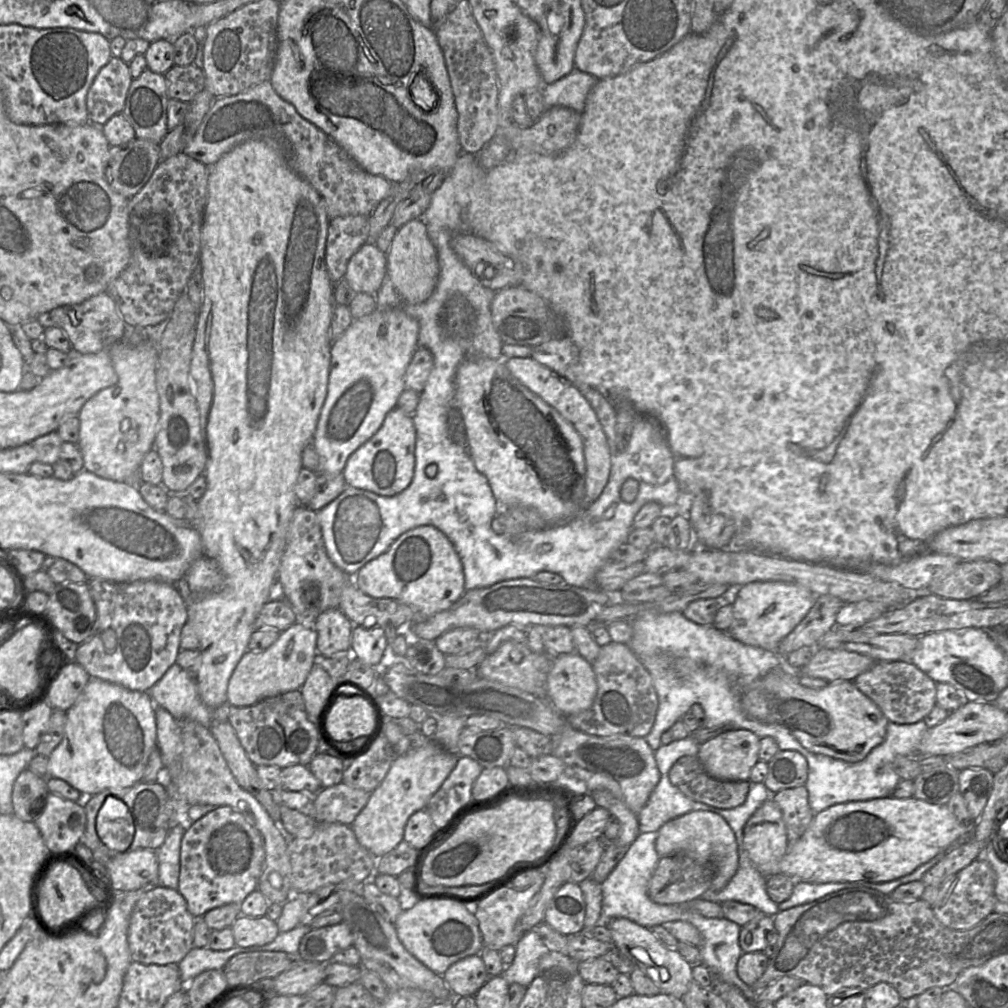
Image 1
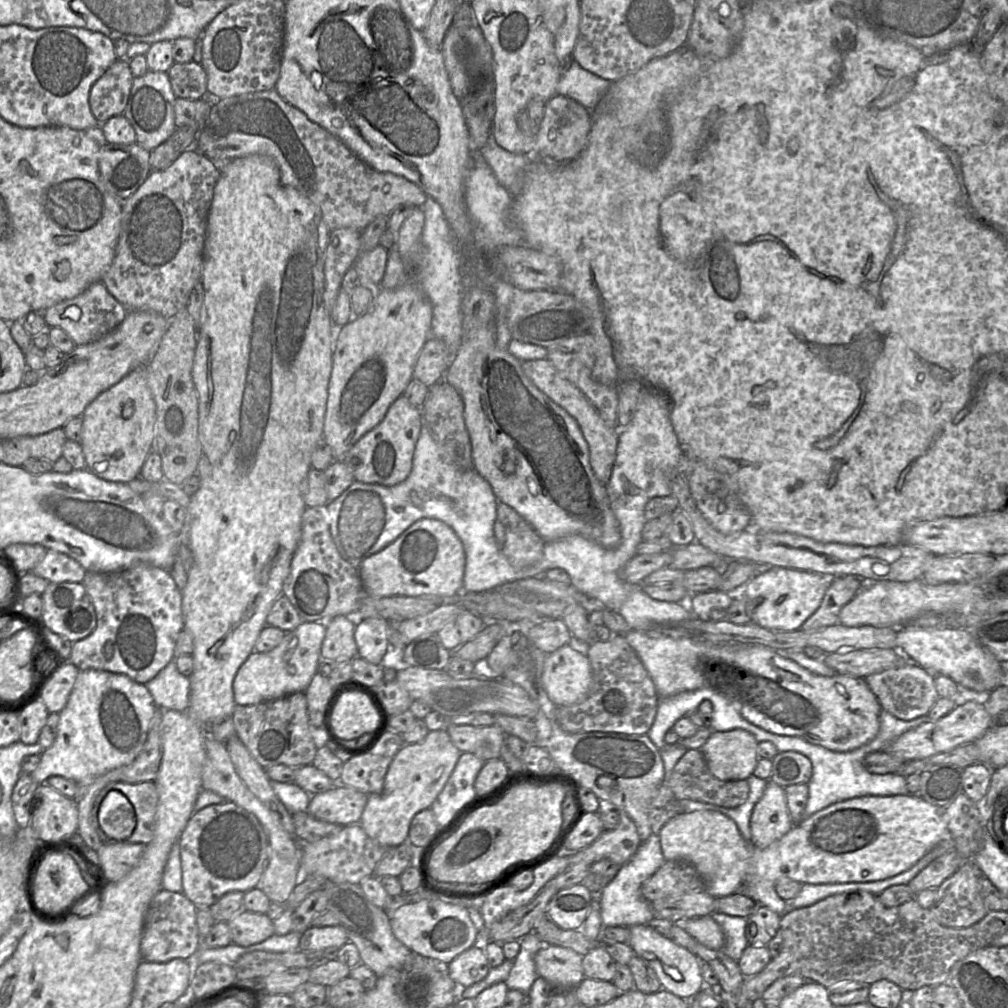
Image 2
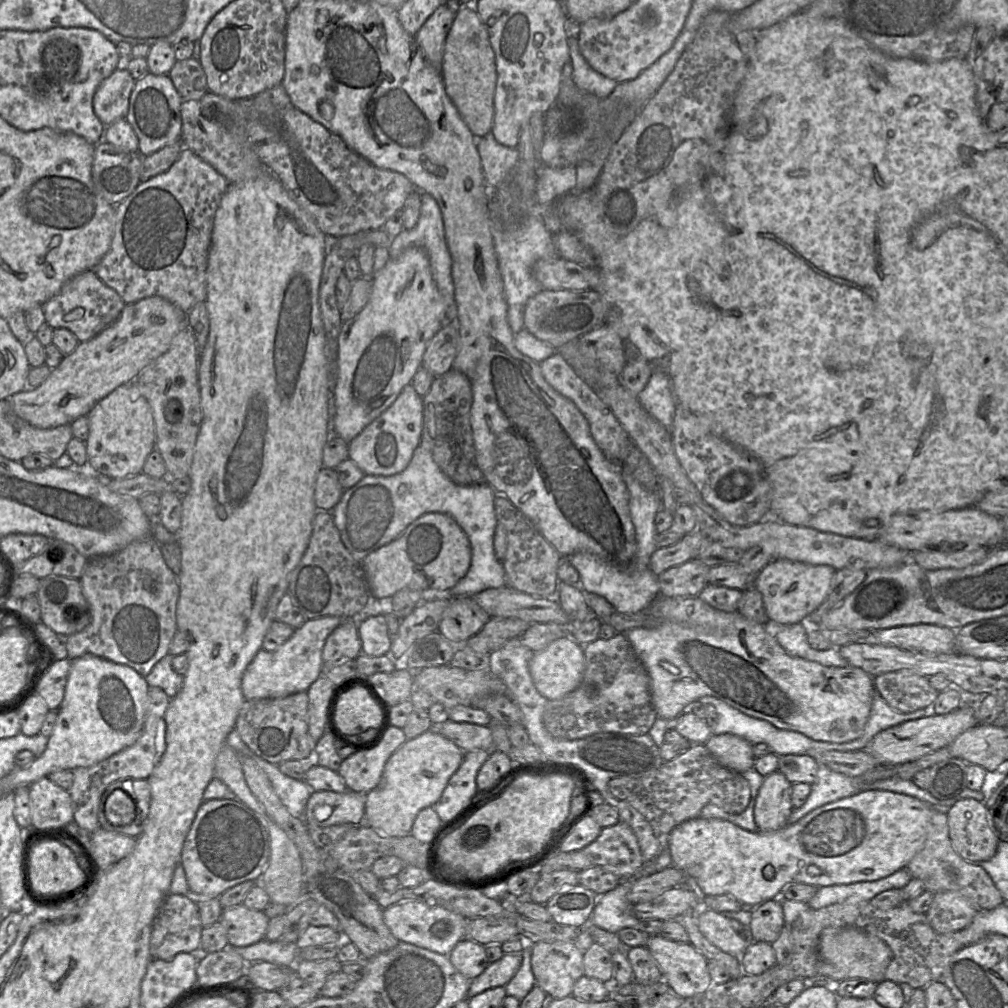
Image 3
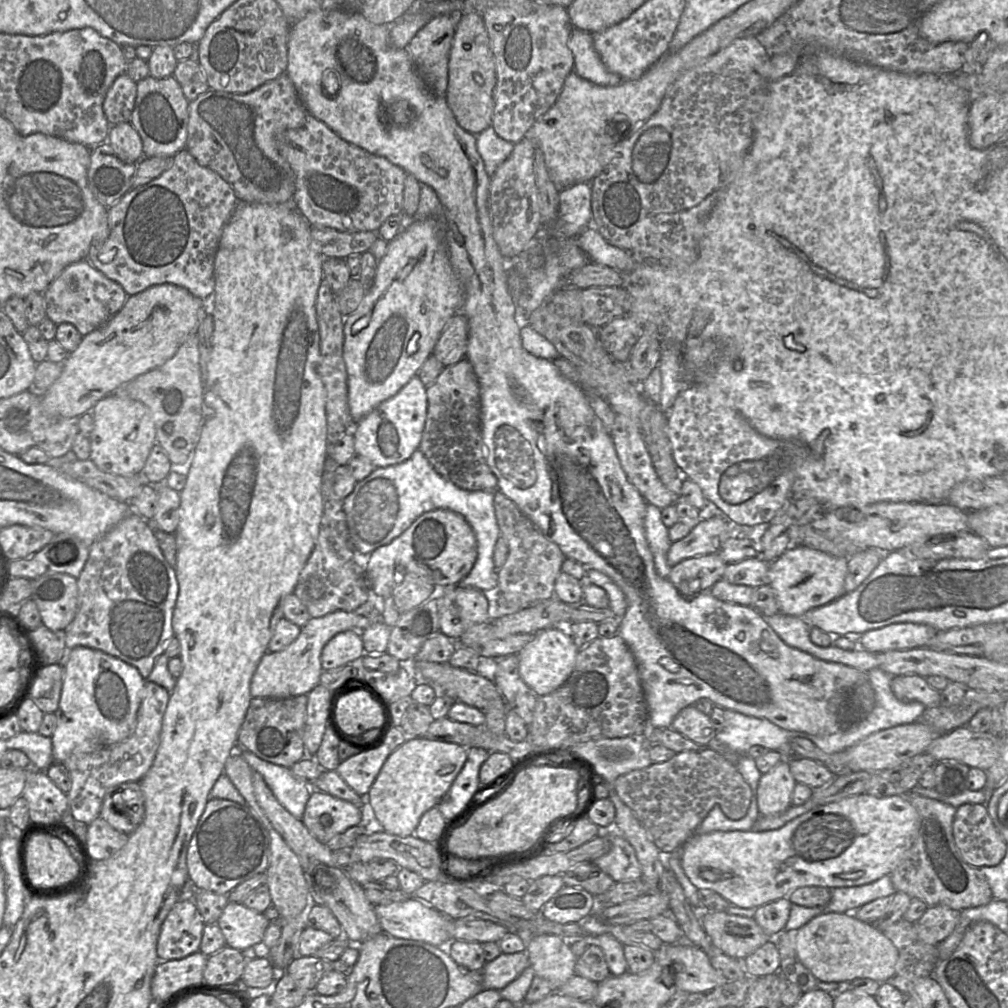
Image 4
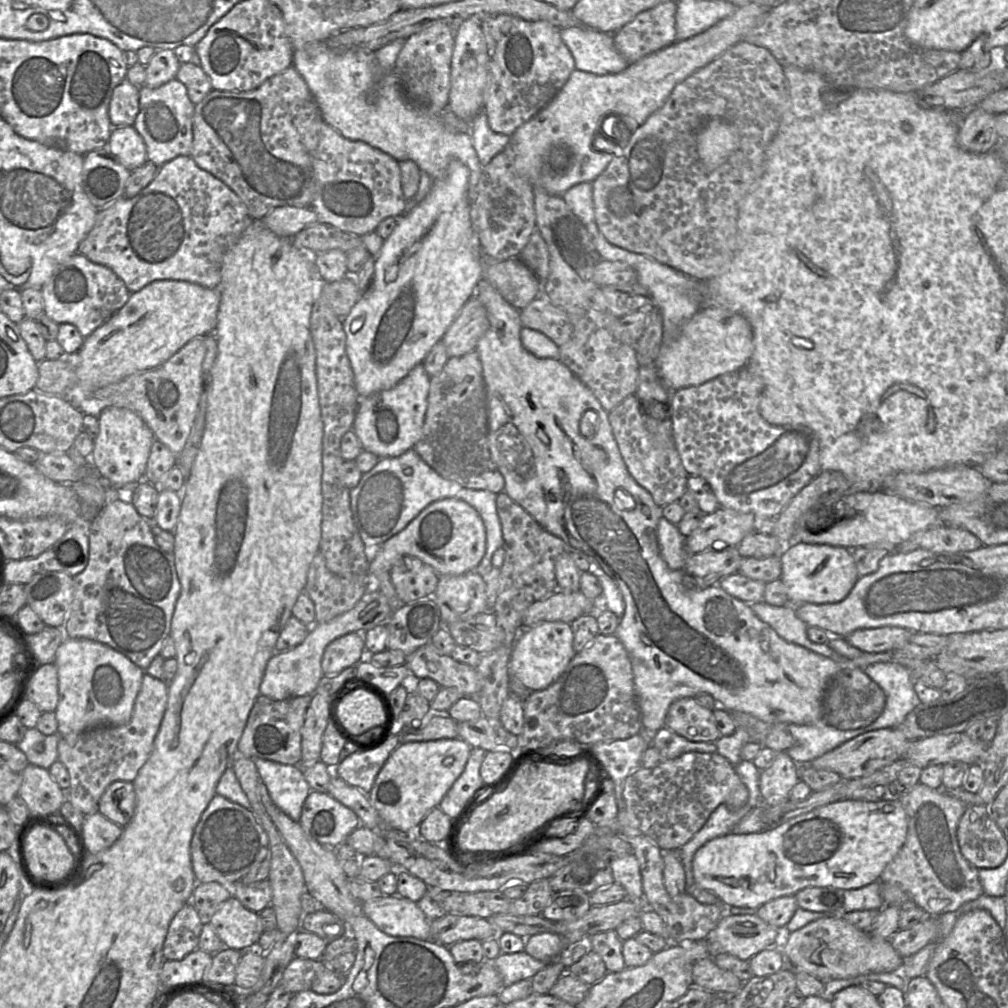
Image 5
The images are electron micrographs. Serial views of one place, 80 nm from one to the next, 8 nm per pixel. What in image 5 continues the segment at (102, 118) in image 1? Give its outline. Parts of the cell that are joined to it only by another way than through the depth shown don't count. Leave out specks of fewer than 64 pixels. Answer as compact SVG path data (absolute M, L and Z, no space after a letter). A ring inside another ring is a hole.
M127 78L114 88L108 109L113 127L133 126L139 112L139 97L139 87Z

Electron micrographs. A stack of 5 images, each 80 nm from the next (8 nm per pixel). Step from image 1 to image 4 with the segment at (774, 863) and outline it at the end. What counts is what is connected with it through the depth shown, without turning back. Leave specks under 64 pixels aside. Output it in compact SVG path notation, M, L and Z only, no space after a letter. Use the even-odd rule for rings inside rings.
M782 759L765 774L757 787L758 810L761 816L785 812L792 805L792 794L797 781L791 774L787 759Z

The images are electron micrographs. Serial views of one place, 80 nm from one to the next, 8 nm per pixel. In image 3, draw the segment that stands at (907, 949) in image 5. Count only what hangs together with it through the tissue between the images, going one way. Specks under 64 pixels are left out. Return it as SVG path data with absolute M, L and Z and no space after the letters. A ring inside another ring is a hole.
M942 891L935 893L926 916L935 931L949 933L967 927L979 911L981 909L962 893Z

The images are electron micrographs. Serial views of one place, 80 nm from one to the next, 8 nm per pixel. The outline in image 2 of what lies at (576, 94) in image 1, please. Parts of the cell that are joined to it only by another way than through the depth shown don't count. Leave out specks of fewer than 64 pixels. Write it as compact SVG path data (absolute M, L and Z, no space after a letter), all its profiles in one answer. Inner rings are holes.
M573 57L560 77L556 94L576 100L587 110L593 110L611 82L582 68Z

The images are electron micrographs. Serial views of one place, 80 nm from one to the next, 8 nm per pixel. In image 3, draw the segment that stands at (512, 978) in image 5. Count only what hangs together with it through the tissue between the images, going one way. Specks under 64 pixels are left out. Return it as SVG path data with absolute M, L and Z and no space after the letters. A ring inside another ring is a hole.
M521 953L504 954L499 960L488 964L486 969L471 980L467 998L487 989L505 986L518 971L522 962Z

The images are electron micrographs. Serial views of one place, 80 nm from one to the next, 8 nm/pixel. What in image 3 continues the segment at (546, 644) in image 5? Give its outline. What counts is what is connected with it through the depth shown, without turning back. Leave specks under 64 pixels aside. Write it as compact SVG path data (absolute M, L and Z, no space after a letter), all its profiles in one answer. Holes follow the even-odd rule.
M571 635L557 639L544 650L535 652L529 664L530 674L538 692L547 700L557 700L576 689L583 677L585 657L583 646Z

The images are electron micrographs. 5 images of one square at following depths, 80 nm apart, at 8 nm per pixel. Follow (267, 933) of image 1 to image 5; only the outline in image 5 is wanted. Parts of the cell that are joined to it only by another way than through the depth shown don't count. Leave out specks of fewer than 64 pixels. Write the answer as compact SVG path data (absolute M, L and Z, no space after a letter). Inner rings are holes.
M233 895L205 922L212 924L224 947L238 950L241 956L257 948L264 932L259 913L244 907Z

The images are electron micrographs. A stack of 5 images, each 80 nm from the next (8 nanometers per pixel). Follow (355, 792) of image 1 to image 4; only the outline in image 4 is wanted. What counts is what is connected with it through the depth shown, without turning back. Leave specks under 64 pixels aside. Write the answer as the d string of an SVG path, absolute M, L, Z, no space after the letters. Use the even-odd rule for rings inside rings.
M312 790L302 822L317 840L327 843L347 829L367 822L365 810L323 791Z

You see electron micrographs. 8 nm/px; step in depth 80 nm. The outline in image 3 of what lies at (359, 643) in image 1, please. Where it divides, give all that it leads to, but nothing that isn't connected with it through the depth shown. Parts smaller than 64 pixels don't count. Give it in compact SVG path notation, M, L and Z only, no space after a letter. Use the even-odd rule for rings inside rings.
M374 614L358 624L362 653L378 657L390 654L392 637L389 634L384 614Z

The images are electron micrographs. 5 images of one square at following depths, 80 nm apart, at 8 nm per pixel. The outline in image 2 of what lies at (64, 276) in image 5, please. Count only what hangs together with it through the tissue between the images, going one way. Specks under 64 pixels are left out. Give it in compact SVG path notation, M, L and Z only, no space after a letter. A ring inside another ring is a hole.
M96 281L76 297L59 301L45 309L43 317L48 327L62 329L77 346L91 343L115 329L124 320L126 312L105 285Z

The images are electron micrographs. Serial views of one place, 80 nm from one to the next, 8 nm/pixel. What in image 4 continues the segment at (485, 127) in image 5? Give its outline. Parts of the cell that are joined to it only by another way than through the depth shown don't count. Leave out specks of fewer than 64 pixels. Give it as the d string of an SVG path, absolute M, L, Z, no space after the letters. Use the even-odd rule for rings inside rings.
M491 126L476 136L476 146L489 177L510 156L514 147L513 143L500 138Z

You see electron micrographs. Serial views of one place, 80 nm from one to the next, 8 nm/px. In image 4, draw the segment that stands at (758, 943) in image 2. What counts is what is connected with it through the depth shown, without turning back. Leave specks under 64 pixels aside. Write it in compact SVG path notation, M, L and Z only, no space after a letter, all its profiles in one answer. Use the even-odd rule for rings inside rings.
M788 897L780 898L757 907L753 918L768 936L774 938L785 929L791 906Z

